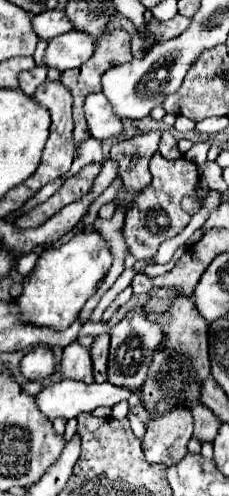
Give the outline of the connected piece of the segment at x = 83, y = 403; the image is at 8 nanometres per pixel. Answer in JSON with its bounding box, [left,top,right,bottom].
[36,379,140,419]

